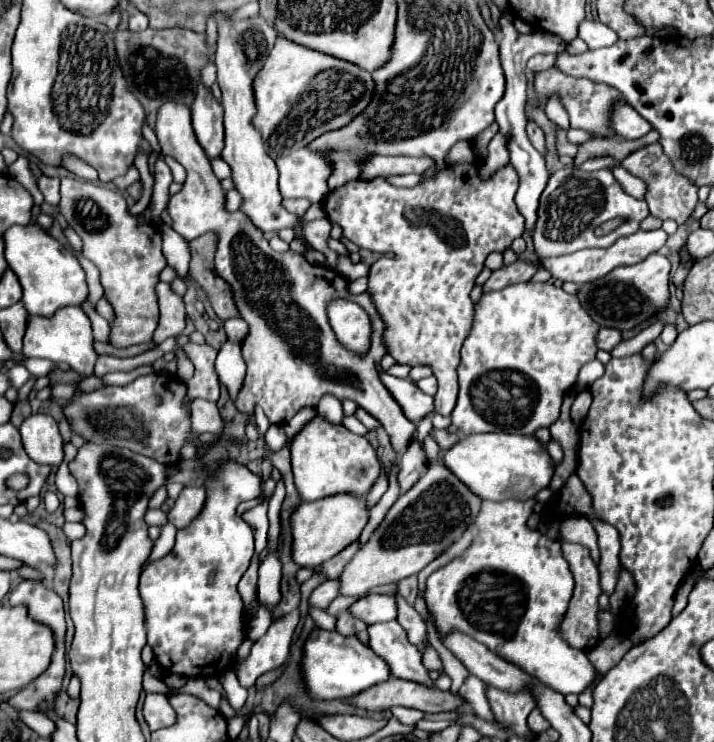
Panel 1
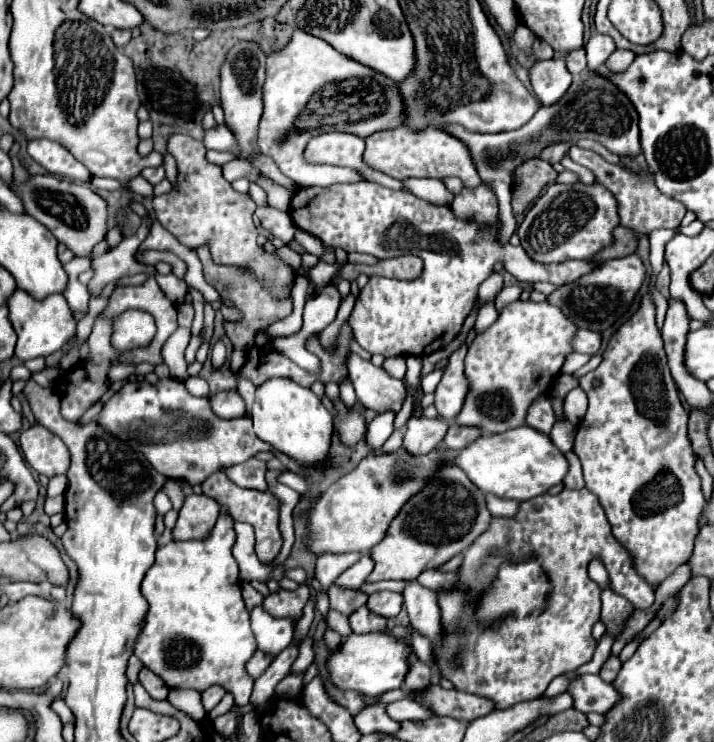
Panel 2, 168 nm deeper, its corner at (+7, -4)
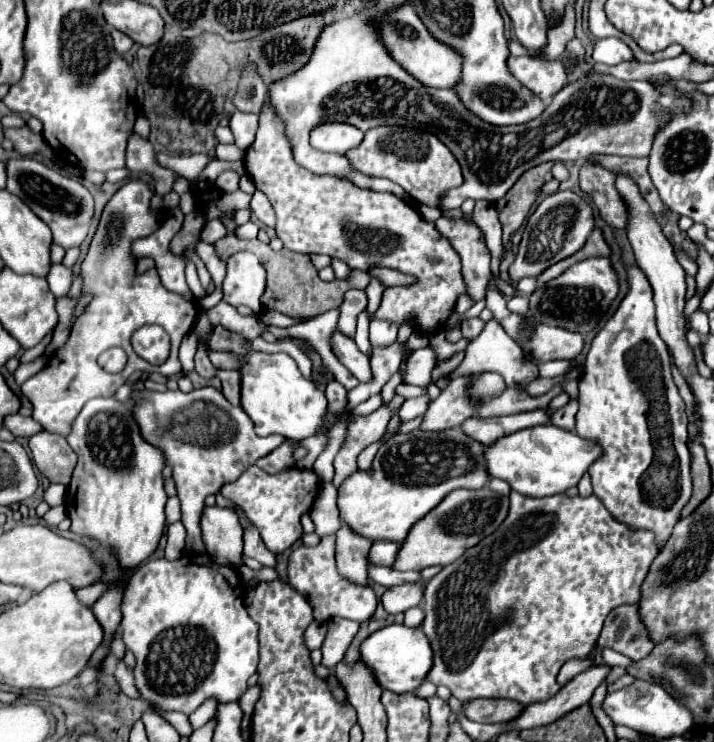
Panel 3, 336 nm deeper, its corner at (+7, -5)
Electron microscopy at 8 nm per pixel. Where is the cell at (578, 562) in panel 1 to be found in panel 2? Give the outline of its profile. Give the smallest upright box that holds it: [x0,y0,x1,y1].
[433,488,655,710]

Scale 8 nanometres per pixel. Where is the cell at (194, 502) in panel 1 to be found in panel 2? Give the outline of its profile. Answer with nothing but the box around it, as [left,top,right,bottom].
[173,496,221,540]

